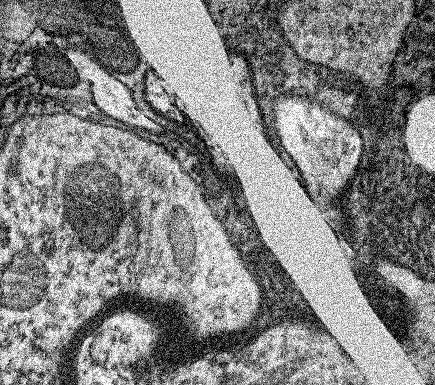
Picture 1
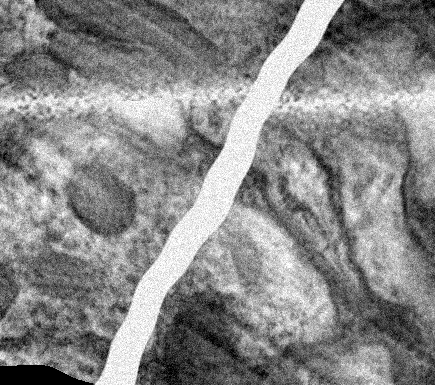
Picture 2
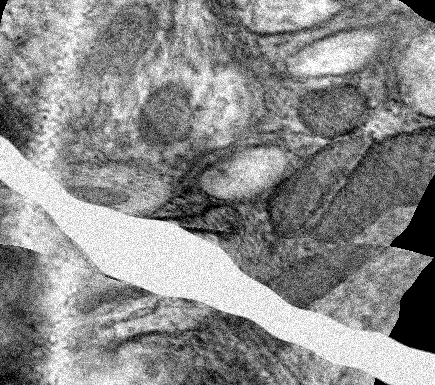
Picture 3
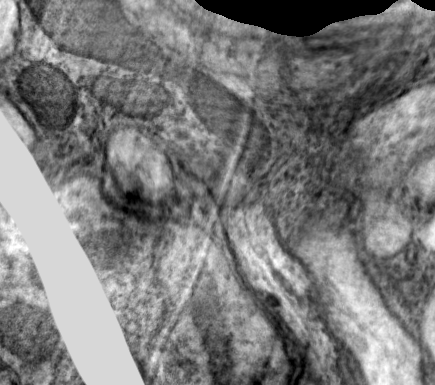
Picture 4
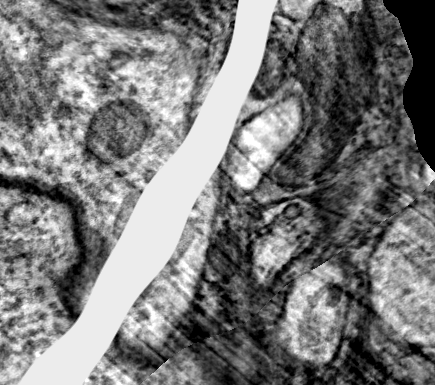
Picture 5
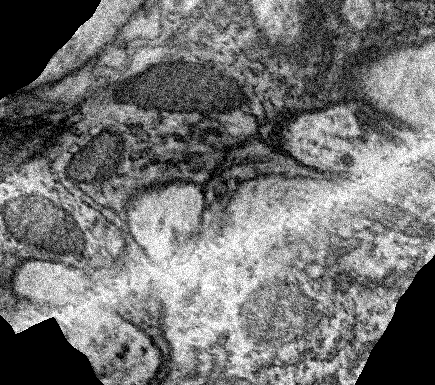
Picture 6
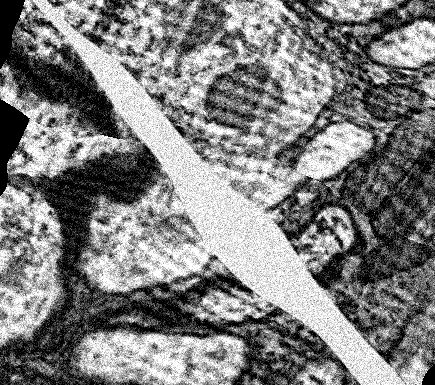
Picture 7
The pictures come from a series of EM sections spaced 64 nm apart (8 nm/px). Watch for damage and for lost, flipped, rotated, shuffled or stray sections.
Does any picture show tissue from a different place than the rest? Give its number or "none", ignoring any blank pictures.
none

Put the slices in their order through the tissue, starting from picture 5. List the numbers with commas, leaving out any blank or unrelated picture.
5, 1, 7, 2, 3, 4, 6

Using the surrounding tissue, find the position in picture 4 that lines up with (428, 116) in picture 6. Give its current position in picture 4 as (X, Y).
(359, 346)

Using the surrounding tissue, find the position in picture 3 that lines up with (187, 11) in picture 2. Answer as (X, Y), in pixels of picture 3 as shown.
(382, 264)

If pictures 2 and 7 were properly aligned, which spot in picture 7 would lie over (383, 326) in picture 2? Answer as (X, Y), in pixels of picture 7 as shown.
(50, 326)

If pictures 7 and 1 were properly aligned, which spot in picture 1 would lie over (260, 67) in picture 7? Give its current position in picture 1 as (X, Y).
(66, 201)

